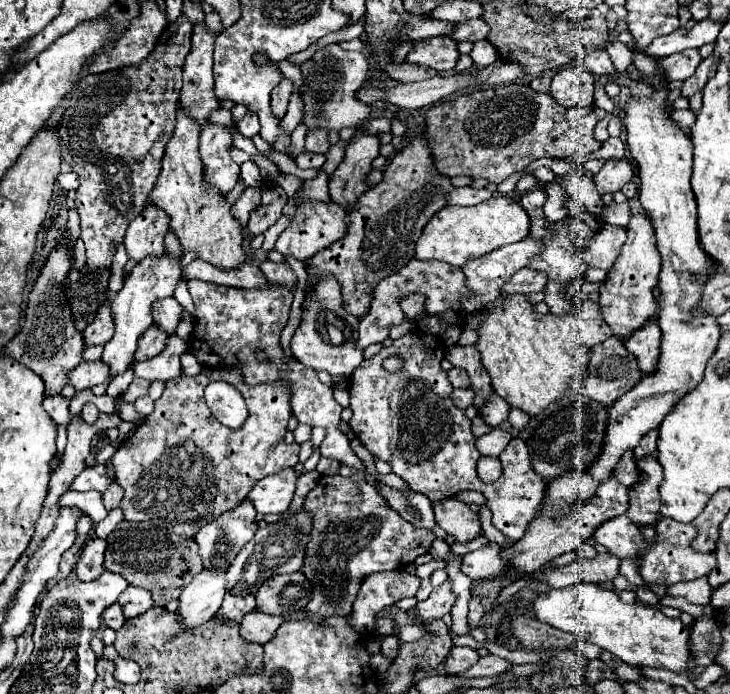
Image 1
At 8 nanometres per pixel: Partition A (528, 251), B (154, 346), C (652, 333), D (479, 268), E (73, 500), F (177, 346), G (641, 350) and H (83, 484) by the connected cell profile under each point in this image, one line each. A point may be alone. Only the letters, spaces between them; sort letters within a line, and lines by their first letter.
A D
B
C G
E
F
H

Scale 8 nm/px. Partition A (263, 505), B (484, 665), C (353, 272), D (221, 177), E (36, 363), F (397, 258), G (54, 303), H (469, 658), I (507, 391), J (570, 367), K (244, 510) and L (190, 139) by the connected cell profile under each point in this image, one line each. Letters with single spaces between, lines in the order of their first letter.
A
B
C F
D
E G
H
I J
K
L

